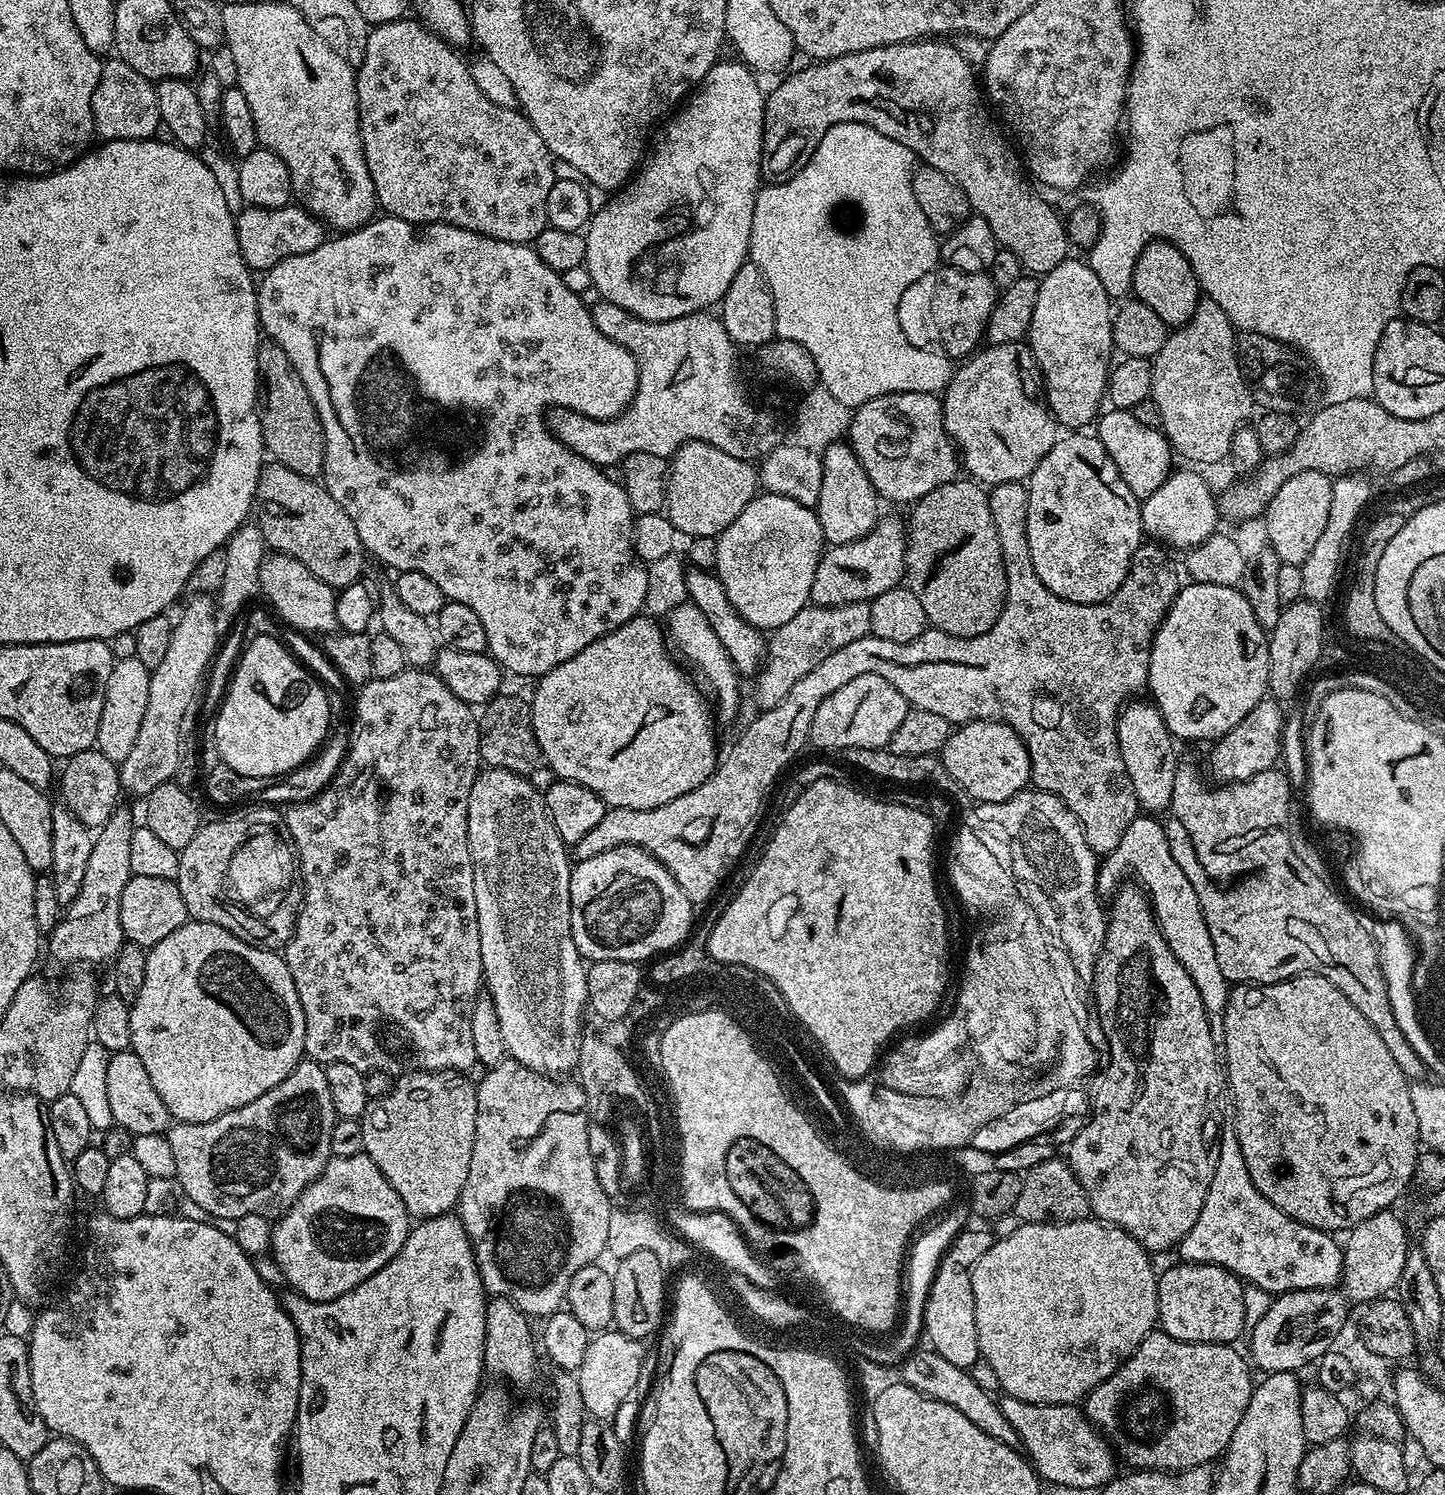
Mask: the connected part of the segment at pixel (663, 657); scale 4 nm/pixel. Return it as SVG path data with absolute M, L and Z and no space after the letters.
M641 614L634 617L630 622L618 626L618 630L590 642L590 646L586 646L586 650L578 650L578 654L574 654L574 658L562 662L562 666L554 666L554 670L550 670L546 675L539 677L535 681L536 689L533 690L532 696L530 695L534 738L538 738L543 763L552 771L555 779L569 780L594 790L602 797L608 808L650 810L654 806L662 806L674 798L682 798L682 794L690 794L690 790L698 790L698 786L702 786L702 782L706 782L706 778L712 776L712 771L716 769L718 763L716 732L712 729L713 709L710 707L705 693L694 683L693 677L691 675L688 677L672 661L673 653L666 647L665 629L661 625L659 628L655 623L659 624L651 615Z

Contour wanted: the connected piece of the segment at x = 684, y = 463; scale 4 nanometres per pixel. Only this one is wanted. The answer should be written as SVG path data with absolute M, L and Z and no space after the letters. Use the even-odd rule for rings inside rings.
M688 440L670 460L664 512L669 522L681 532L692 537L716 537L737 518L757 495L759 488L759 471L751 461L736 459L724 450L701 440Z

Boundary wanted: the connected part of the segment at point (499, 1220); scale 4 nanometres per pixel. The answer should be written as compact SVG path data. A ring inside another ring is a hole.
M506 1058L498 1066L487 1069L483 1073L485 1076L478 1080L476 1084L476 1125L474 1126L474 1150L472 1151L472 1157L470 1158L470 1174L466 1174L466 1186L462 1190L460 1195L460 1203L458 1205L458 1215L460 1221L464 1223L464 1229L468 1235L468 1240L472 1244L472 1253L476 1256L476 1265L480 1267L480 1277L484 1283L485 1293L489 1297L501 1296L507 1300L512 1300L514 1306L518 1306L518 1310L522 1310L524 1315L529 1318L547 1318L554 1313L561 1311L562 1305L565 1303L568 1295L568 1287L570 1286L570 1278L574 1278L574 1274L578 1274L578 1270L582 1270L582 1266L587 1264L597 1263L601 1259L600 1255L604 1256L607 1249L607 1234L609 1233L610 1216L614 1209L613 1201L604 1193L602 1186L600 1185L600 1174L598 1171L598 1161L592 1156L592 1147L588 1144L588 1130L590 1127L590 1119L588 1120L588 1112L584 1107L589 1107L590 1101L587 1098L587 1094L583 1091L579 1083L573 1082L573 1084L564 1084L568 1082L561 1082L559 1079L553 1078L542 1072L535 1072L530 1070L526 1066L519 1064L517 1060Z

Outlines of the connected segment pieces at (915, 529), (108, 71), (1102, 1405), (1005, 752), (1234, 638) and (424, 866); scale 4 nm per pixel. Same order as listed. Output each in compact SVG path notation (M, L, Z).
M957 478L946 482L946 486L938 486L938 490L930 490L930 494L911 505L910 511L904 545L906 587L922 602L929 625L937 632L962 638L986 634L998 622L1008 598L1004 555L998 526L994 526L990 515L988 492L971 478Z
M112 58L112 61L105 63L100 70L98 78L98 86L94 86L94 98L92 99L92 127L95 135L101 141L105 140L150 140L157 135L156 131L161 131L162 125L160 122L160 111L158 110L158 98L156 97L156 84L151 80L147 80L142 74L138 74L138 70L134 70L122 59Z
M1153 1330L1142 1343L1134 1354L1106 1382L1102 1382L1082 1401L1082 1411L1091 1424L1095 1424L1097 1432L1101 1433L1105 1440L1112 1445L1117 1457L1121 1461L1128 1463L1127 1467L1132 1470L1155 1470L1158 1472L1185 1472L1188 1468L1202 1466L1203 1464L1212 1464L1219 1461L1224 1453L1228 1450L1228 1444L1234 1438L1234 1430L1238 1430L1238 1422L1242 1422L1242 1414L1246 1414L1246 1406L1252 1397L1254 1379L1248 1373L1250 1364L1245 1361L1238 1353L1235 1352L1232 1344L1195 1344L1174 1338L1166 1334L1163 1330Z
M971 720L969 724L959 725L945 742L942 759L946 770L954 778L954 782L958 782L960 792L963 795L973 796L973 801L982 804L1006 802L1006 798L1025 791L1032 778L1030 754L1022 742L1022 738L1018 738L1018 734L1014 734L1014 730L1000 720Z
M1188 582L1176 593L1174 602L1156 631L1150 650L1150 670L1148 671L1147 691L1162 714L1165 726L1177 741L1183 740L1220 740L1258 702L1265 699L1268 692L1270 674L1270 654L1268 653L1269 633L1258 626L1250 602L1246 602L1239 587L1214 586Z
M409 667L403 672L394 674L394 678L385 680L369 680L359 689L356 696L356 736L351 737L348 746L348 755L344 757L344 763L340 765L336 776L328 783L328 787L319 796L311 800L296 802L287 809L284 816L283 827L290 837L290 843L296 849L300 875L302 877L302 899L300 910L296 914L296 929L287 944L282 949L282 955L286 966L290 970L290 978L294 978L294 990L298 990L298 1002L302 1002L302 1014L306 1018L306 1038L304 1039L304 1054L309 1060L315 1060L317 1064L330 1065L334 1062L346 1062L346 1066L354 1066L365 1074L372 1072L389 1072L392 1078L399 1078L410 1072L463 1072L468 1068L477 1067L476 1055L474 1054L474 1041L470 1031L470 1016L474 1014L474 1002L481 995L484 984L484 967L482 966L482 938L478 938L478 905L474 902L474 866L470 858L470 842L468 841L468 807L470 806L470 790L474 786L477 776L482 771L480 759L480 726L477 713L462 698L458 698L446 686L432 670L421 670Z

